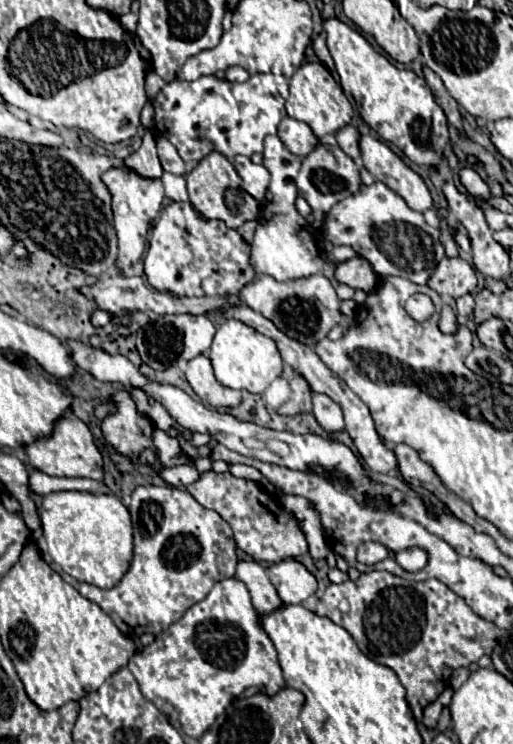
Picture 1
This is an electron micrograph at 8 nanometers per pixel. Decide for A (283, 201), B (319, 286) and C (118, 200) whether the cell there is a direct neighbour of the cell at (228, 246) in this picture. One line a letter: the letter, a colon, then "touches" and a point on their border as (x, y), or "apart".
A: touches (250, 259)
B: touches (248, 283)
C: touches (151, 226)

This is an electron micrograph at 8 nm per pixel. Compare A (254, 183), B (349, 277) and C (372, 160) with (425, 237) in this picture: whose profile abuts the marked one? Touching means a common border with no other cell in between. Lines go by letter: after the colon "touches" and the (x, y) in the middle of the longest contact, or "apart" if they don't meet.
A: apart
B: touches (370, 264)
C: touches (399, 195)

